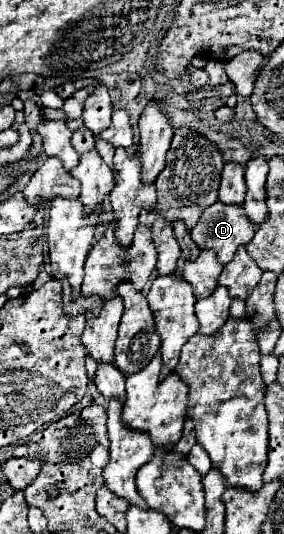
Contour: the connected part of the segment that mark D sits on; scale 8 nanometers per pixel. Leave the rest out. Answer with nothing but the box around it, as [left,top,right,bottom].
[190,201,256,265]

